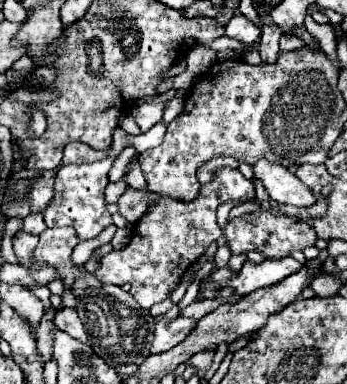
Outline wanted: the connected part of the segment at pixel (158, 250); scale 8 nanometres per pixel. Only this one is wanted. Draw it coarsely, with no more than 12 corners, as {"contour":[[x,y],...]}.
{"contour":[[231,169],[179,203],[159,197],[101,283],[131,283],[143,309],[165,301],[221,231],[221,203],[255,199]]}

